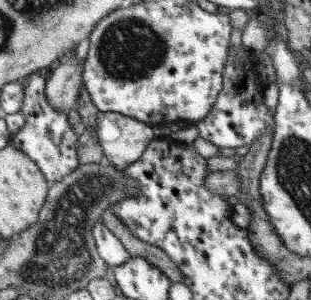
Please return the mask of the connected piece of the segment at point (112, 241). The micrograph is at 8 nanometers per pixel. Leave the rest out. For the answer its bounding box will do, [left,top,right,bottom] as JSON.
[94,218,133,267]

